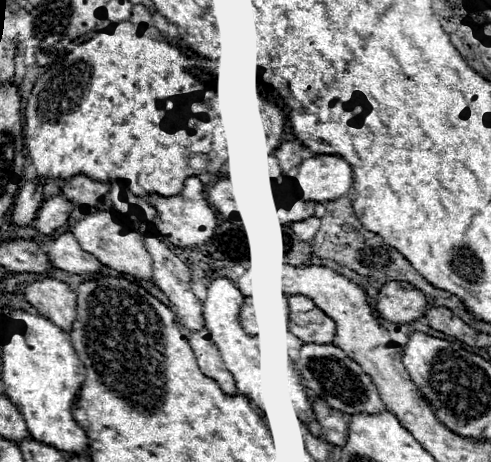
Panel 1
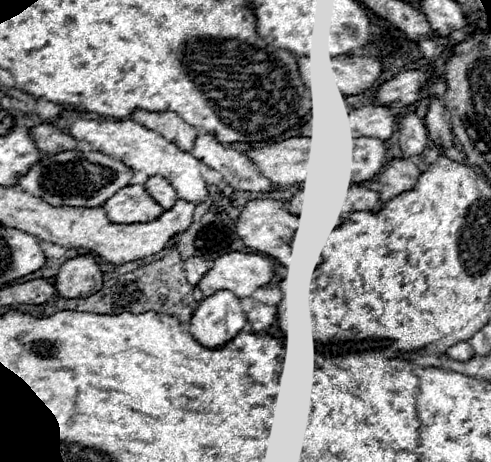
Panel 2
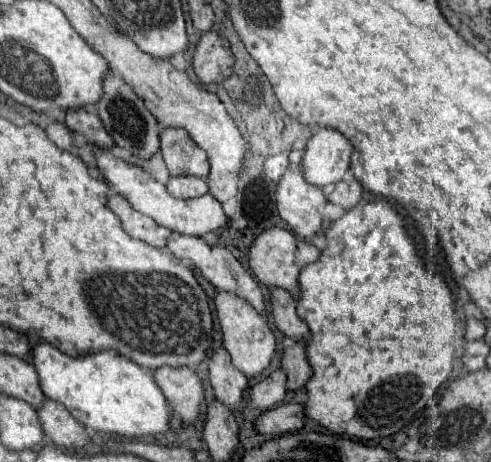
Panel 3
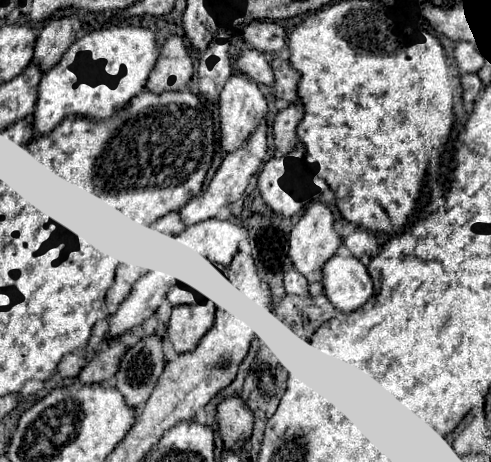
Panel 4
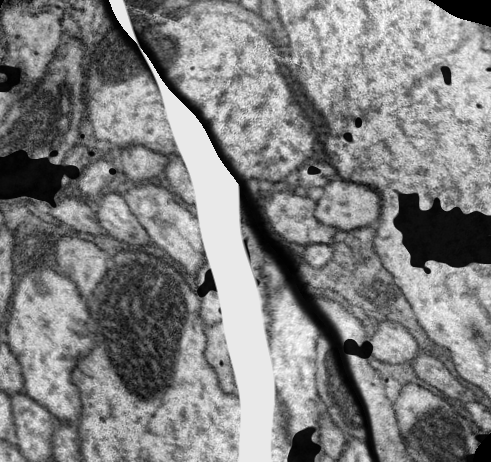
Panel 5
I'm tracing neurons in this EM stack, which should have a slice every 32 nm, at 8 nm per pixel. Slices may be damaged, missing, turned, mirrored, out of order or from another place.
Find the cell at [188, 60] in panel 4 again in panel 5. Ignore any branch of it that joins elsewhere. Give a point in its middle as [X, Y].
[80, 261]

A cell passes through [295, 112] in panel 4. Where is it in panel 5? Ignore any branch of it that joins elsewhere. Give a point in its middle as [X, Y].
[186, 186]

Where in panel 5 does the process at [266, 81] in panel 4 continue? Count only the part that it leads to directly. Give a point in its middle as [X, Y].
[92, 178]

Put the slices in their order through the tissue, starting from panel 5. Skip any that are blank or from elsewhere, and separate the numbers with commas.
5, 2, 1, 3, 4

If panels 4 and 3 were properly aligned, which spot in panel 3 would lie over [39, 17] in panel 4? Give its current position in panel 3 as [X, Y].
[54, 454]

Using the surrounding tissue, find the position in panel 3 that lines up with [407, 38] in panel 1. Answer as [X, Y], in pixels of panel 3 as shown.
[474, 91]

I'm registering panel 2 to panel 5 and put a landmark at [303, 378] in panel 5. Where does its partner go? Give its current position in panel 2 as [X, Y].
[113, 143]

